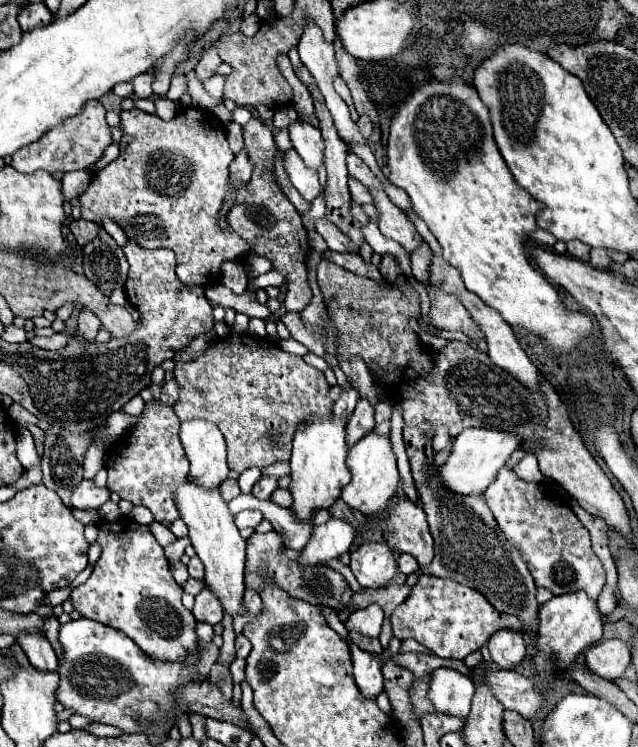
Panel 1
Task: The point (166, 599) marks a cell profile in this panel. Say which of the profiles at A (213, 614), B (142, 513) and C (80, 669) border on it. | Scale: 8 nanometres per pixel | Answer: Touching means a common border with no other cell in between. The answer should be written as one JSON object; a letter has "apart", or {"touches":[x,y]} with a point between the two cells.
{"A":{"touches":[193,616]},"B":{"touches":[136,522]},"C":{"touches":[141,648]}}

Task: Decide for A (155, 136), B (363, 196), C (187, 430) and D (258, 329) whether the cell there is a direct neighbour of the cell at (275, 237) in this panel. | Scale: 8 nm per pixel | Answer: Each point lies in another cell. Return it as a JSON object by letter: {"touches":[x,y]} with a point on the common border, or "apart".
{"A":{"touches":[241,236]},"B":"apart","C":"apart","D":"apart"}

